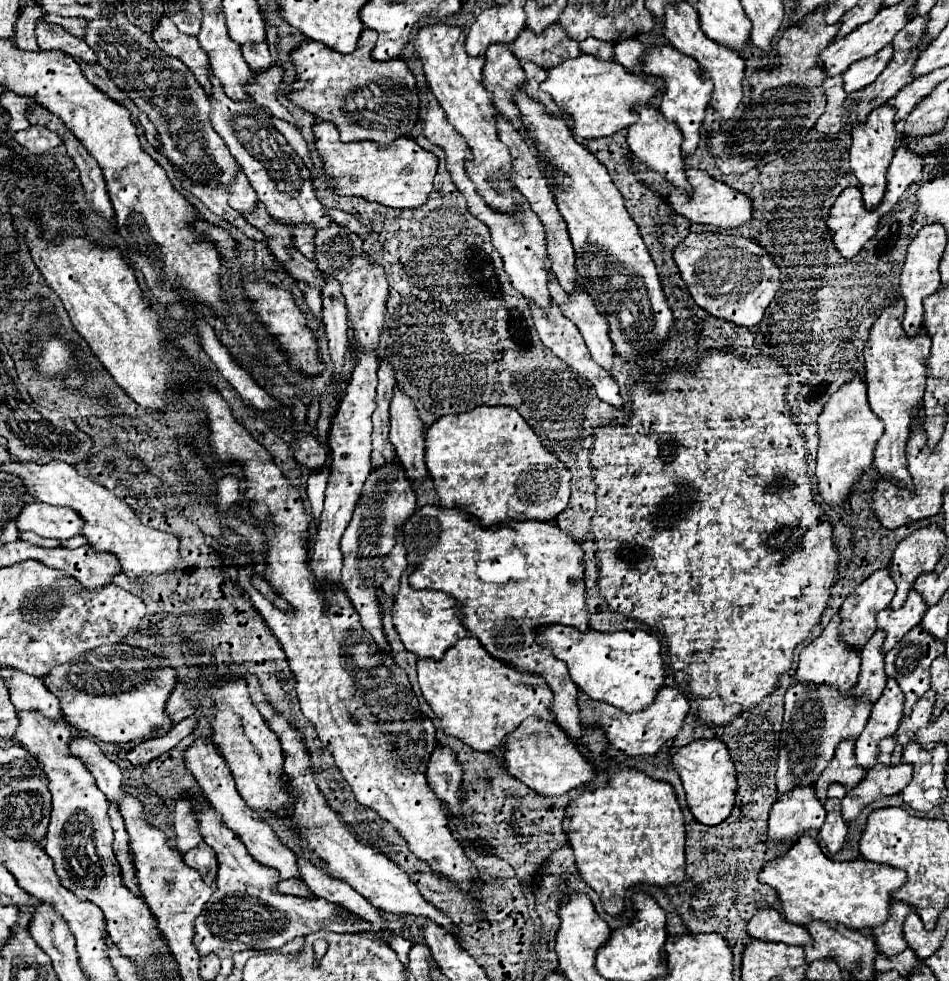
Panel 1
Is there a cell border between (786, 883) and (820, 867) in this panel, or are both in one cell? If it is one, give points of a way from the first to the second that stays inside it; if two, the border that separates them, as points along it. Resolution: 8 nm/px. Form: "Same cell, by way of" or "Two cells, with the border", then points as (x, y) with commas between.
Same cell, by way of (787, 884)

